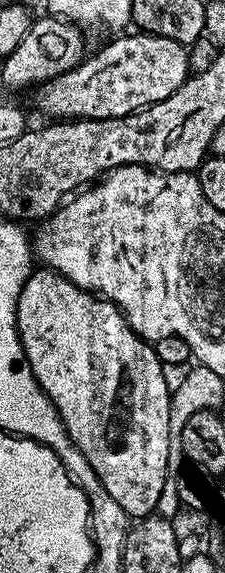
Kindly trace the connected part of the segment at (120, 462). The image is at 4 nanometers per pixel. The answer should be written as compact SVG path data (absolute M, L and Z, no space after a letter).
M47 266L37 267L22 286L22 294L16 300L16 329L20 335L24 356L28 359L28 365L38 382L38 386L42 386L42 390L58 410L64 423L64 429L68 431L68 437L72 439L74 446L78 446L78 450L86 458L86 462L90 462L94 474L98 474L102 486L106 486L106 494L110 494L110 498L114 498L114 502L118 502L118 506L122 506L122 510L126 510L129 518L143 518L153 515L159 509L156 507L159 506L160 499L164 496L164 487L167 484L169 487L168 459L172 456L172 448L174 452L174 396L170 388L168 392L168 380L164 377L166 368L156 356L155 347L149 341L141 338L130 327L118 305L111 304L103 296L85 292L74 282L67 280L62 273Z

